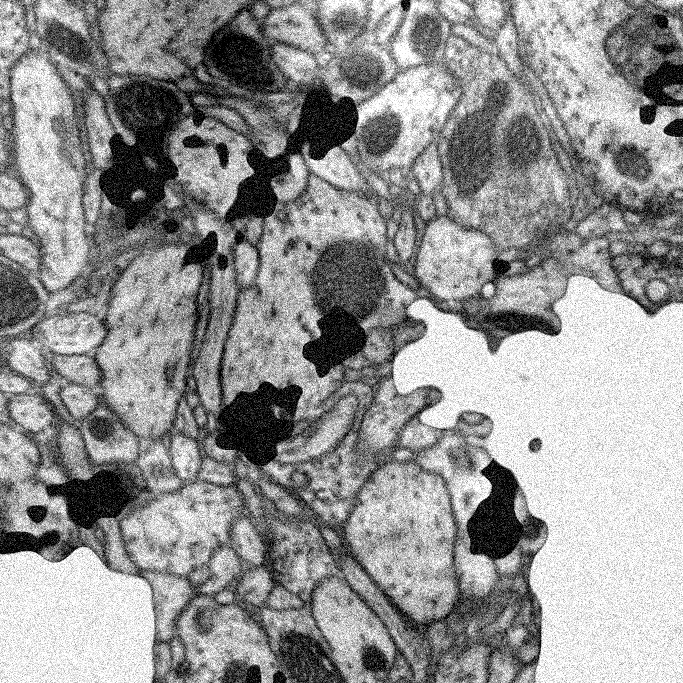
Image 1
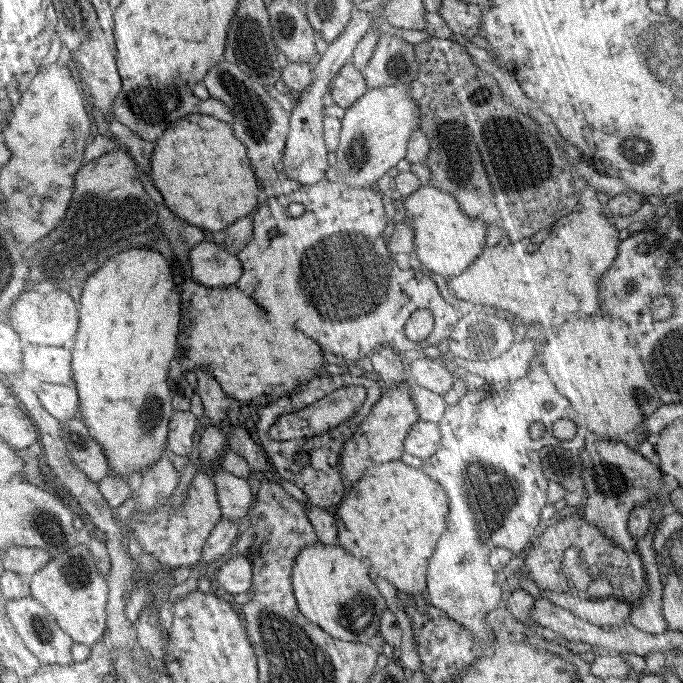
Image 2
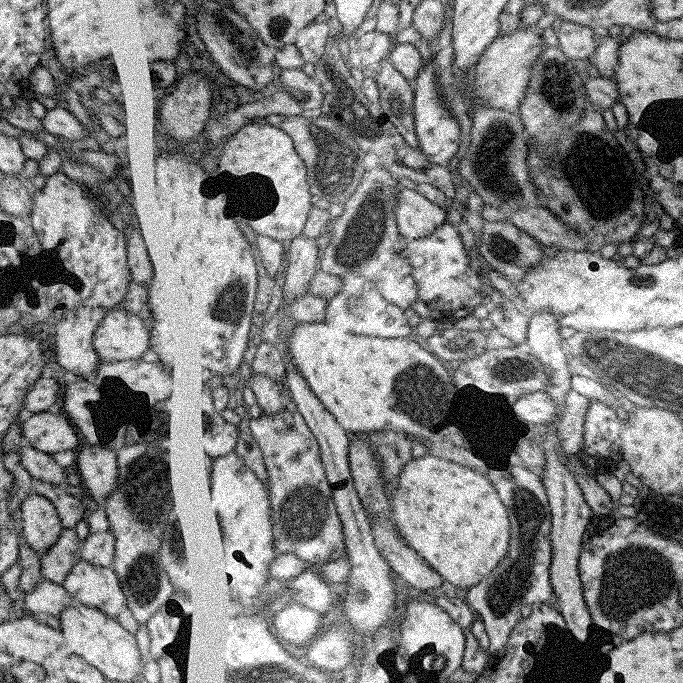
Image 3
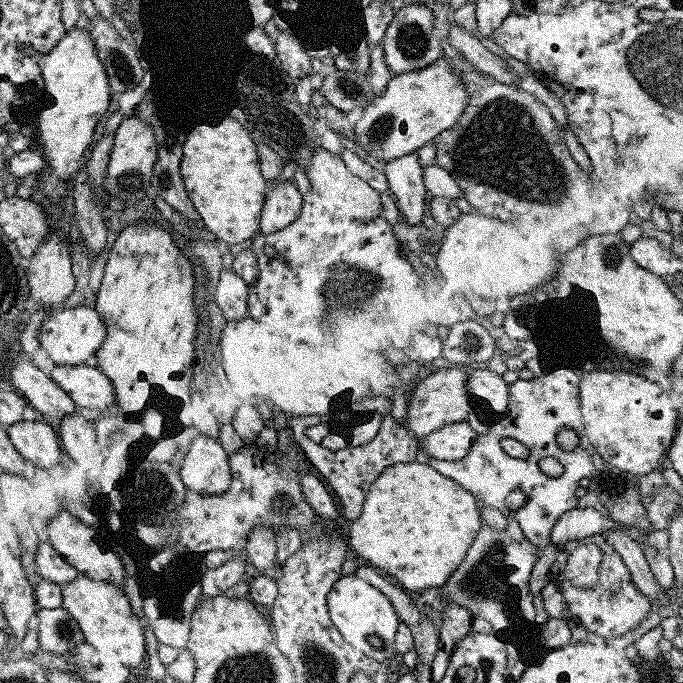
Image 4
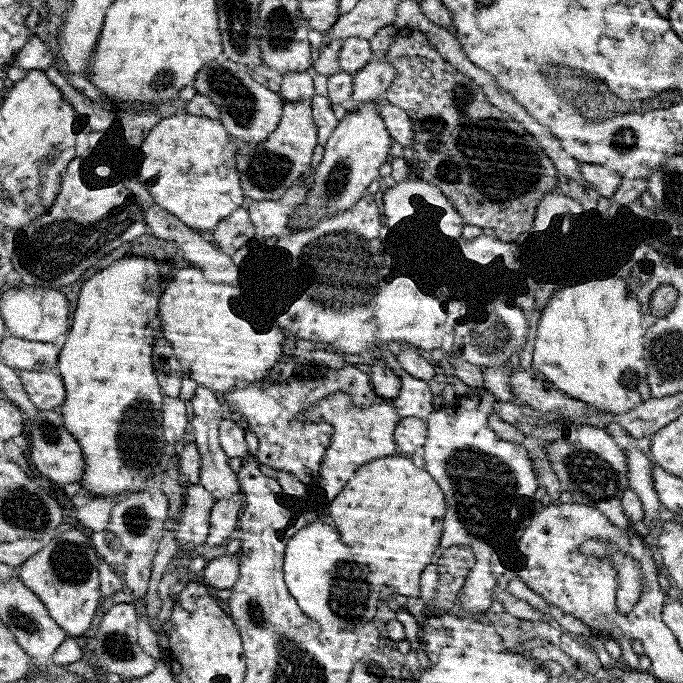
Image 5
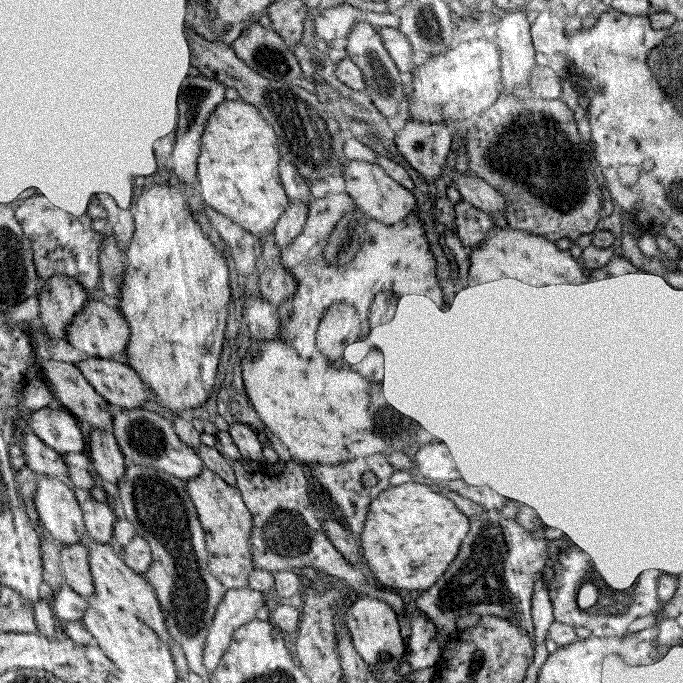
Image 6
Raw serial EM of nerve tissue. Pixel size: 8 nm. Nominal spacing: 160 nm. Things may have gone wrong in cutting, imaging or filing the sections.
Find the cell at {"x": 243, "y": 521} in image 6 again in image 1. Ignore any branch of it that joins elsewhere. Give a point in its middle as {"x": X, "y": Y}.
{"x": 184, "y": 454}

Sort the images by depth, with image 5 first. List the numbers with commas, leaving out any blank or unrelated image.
5, 2, 1, 4, 6, 3

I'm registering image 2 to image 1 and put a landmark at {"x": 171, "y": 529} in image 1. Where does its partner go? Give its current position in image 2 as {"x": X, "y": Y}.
{"x": 172, "y": 522}

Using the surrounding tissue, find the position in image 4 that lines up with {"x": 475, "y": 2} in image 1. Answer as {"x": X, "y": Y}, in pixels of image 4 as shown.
{"x": 459, "y": 19}

